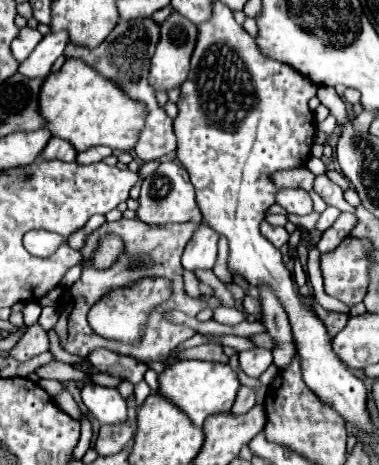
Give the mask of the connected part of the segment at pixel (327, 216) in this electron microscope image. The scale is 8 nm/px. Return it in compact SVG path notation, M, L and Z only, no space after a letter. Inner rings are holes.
M326 208L322 214L320 214L320 220L316 222L316 226L314 226L314 230L318 230L318 232L324 232L334 220L336 220L336 216L340 214L340 210L336 210L336 208Z

